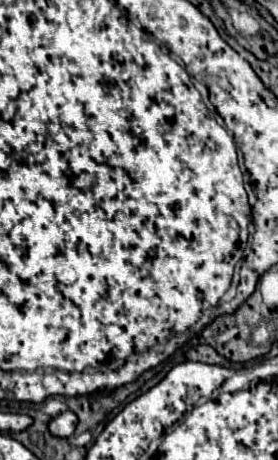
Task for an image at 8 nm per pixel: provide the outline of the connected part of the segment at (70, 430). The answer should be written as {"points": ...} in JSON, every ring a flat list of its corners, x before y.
{"points":[[67,409,65,413,61,413,61,415,57,415,57,417,51,419,49,429,51,429,53,435,69,439,75,433,75,425,77,425,77,415]]}

